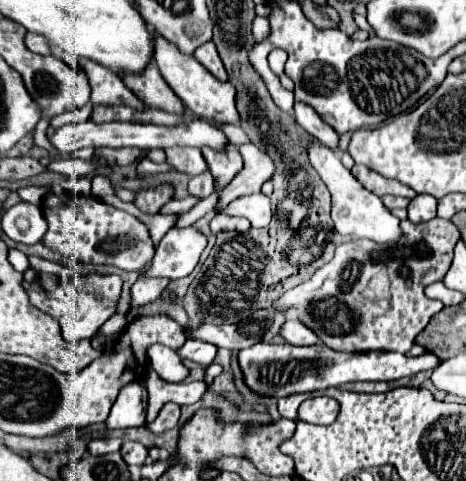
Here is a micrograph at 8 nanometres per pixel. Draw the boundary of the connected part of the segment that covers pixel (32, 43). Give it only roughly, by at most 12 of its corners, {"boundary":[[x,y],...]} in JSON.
{"boundary":[[27,34],[25,46],[35,54],[51,54],[49,42],[39,34]]}

